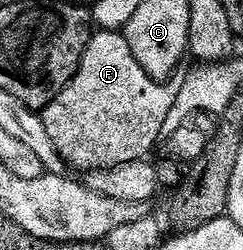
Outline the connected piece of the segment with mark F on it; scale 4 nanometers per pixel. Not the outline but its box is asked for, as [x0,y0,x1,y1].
[42,30,178,172]

